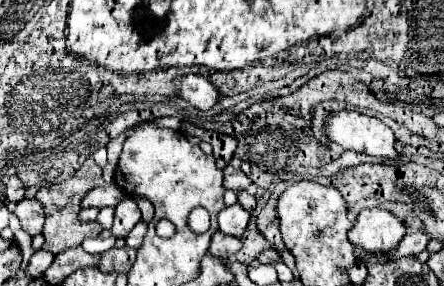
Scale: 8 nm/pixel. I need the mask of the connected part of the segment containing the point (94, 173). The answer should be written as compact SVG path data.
M90 156L82 168L70 178L70 180L64 180L64 182L58 182L58 184L52 184L52 186L46 186L46 188L40 188L36 192L36 200L44 206L44 214L46 214L46 222L44 222L44 228L42 228L42 236L44 236L44 250L46 252L52 252L52 254L58 254L66 248L74 248L74 246L80 246L84 238L96 238L100 236L100 232L104 230L98 222L82 222L78 218L82 206L82 198L86 196L86 192L90 192L92 188L98 188L104 184L104 178L102 178L102 168L94 162L94 158Z

